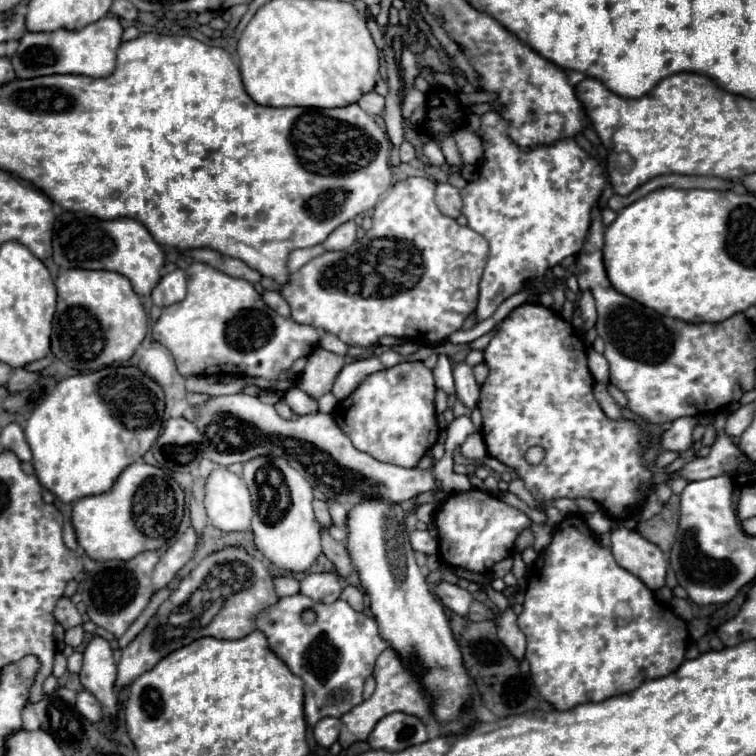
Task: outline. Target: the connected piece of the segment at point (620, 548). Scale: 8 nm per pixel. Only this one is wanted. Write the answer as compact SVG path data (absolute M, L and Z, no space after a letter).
M615 528L611 532L611 552L619 566L635 574L649 590L659 590L665 586L667 560L659 546L647 542L635 530Z

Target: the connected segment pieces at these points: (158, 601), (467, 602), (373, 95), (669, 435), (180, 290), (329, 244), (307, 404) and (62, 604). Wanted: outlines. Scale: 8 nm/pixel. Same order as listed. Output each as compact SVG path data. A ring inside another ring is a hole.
M161 588L159 592L155 592L153 596L151 596L151 600L149 600L149 604L147 604L147 608L141 612L141 616L129 626L129 630L119 638L119 648L125 648L137 634L139 634L139 630L143 630L143 626L151 620L151 616L157 612L157 608L169 598L169 594L171 594L171 590L167 590L167 588Z
M439 582L433 586L433 592L437 594L437 598L449 608L453 610L455 614L467 618L469 614L469 608L471 608L471 602L473 602L473 596L463 590L463 588L457 588L455 584L449 584L449 582Z
M367 92L367 94L363 94L363 96L357 100L357 104L359 104L367 114L377 116L377 114L381 114L383 108L385 108L385 98L383 98L381 94L377 94L377 92Z
M685 416L685 418L677 418L671 428L667 432L663 432L661 436L661 448L663 450L677 450L677 452L685 452L691 446L691 431L698 423L695 417Z
M175 268L173 272L165 274L159 284L153 288L151 298L153 304L163 308L163 306L171 306L171 302L181 302L183 294L185 294L185 286L187 286L187 276L181 268Z
M353 220L341 224L339 228L335 228L327 236L327 240L323 242L323 248L325 250L345 250L345 248L349 248L355 242L355 230L357 230L357 224Z
M291 388L289 392L283 394L283 402L289 404L289 408L297 414L313 414L317 412L317 400L311 402L311 398L307 398L307 394L303 394L303 390L299 388Z
M61 598L59 602L57 602L57 606L55 606L55 618L57 618L57 622L65 628L65 630L69 630L69 628L75 628L75 626L81 626L83 622L81 622L81 614L77 612L77 608L75 608L75 604L69 600L69 598Z

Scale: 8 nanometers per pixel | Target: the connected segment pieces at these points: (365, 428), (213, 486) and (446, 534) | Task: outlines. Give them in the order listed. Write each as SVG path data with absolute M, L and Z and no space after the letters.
M403 362L369 374L331 412L337 426L349 436L353 446L379 462L397 466L417 466L439 438L435 414L435 382L423 362Z
M215 468L207 476L205 510L209 522L225 532L249 530L251 526L251 494L247 484L227 468Z
M469 490L451 494L435 512L435 526L439 532L439 558L451 568L465 568L471 572L487 572L495 562L513 554L513 542L521 530L529 528L531 520L517 508L507 506L499 498L483 490Z

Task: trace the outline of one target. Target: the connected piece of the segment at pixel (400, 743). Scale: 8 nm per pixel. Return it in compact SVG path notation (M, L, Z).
M403 712L387 714L387 718L381 718L367 738L369 746L379 750L405 750L407 746L415 746L415 742L425 740L425 724L419 722L419 718Z

